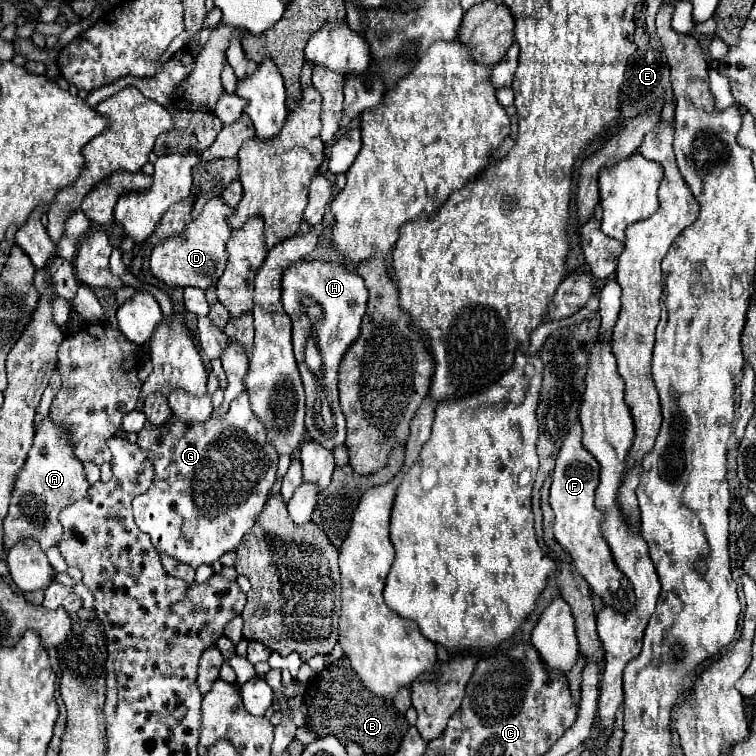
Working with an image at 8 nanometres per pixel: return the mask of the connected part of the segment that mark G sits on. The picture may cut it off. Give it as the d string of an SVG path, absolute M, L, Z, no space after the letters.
M247 392L239 394L233 402L231 402L231 408L227 414L219 416L219 418L209 418L205 424L179 424L175 418L171 418L171 428L151 428L151 424L145 424L143 430L139 432L139 438L137 438L137 444L139 448L147 454L149 462L153 464L153 470L155 470L155 476L153 476L153 486L149 486L149 490L145 494L139 494L135 496L133 500L133 514L135 514L135 522L139 526L141 532L149 534L153 546L157 548L157 552L161 554L167 554L167 556L173 556L175 560L183 562L183 564L189 564L191 568L197 568L201 564L213 564L215 560L219 560L225 552L231 552L239 546L239 542L243 540L245 534L251 532L257 516L261 514L267 498L269 498L269 490L271 486L275 484L275 472L277 472L277 452L275 448L271 448L271 444L267 442L267 434L265 434L265 428L263 428L263 422L251 412L249 408L249 396Z

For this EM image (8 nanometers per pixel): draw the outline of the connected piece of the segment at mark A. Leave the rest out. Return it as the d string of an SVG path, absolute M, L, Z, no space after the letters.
M49 418L47 424L43 424L43 428L39 428L39 432L35 434L35 442L29 452L29 458L17 476L9 514L3 524L5 548L9 550L21 538L37 540L43 552L47 552L51 546L57 546L63 534L59 512L65 506L81 500L87 494L87 490L89 490L89 482L85 478L83 464L71 452L71 444L67 444L67 436L63 436L63 432L59 432L59 428L55 428L55 424L51 424Z

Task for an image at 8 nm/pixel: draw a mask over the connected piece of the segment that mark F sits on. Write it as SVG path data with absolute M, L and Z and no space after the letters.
M575 424L567 434L553 470L551 508L555 512L555 538L573 556L577 572L589 582L591 590L611 604L611 596L619 590L623 574L615 566L613 554L601 532L603 512L595 506L595 490L599 486L599 462L581 444L581 424Z

